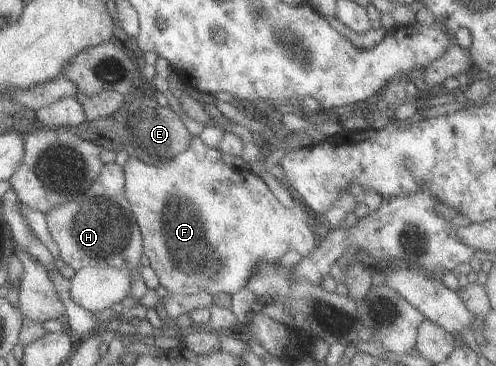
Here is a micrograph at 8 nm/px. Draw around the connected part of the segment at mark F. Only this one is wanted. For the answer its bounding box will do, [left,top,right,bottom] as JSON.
[122,136,319,296]

